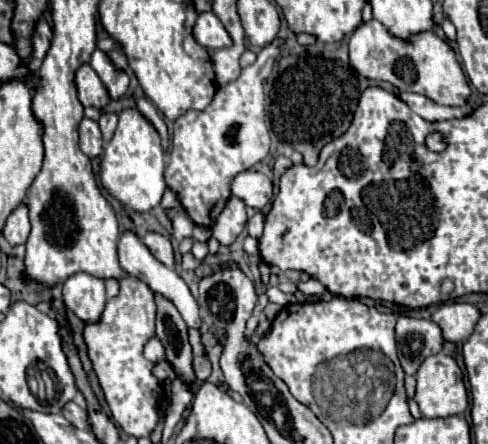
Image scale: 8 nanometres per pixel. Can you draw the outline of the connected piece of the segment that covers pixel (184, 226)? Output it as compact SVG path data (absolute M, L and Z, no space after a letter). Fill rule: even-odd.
M182 205L172 207L172 209L166 209L166 215L172 221L172 235L176 239L184 239L184 237L190 237L192 235L194 223L192 223L192 219L188 217L188 213L186 213L186 209Z

